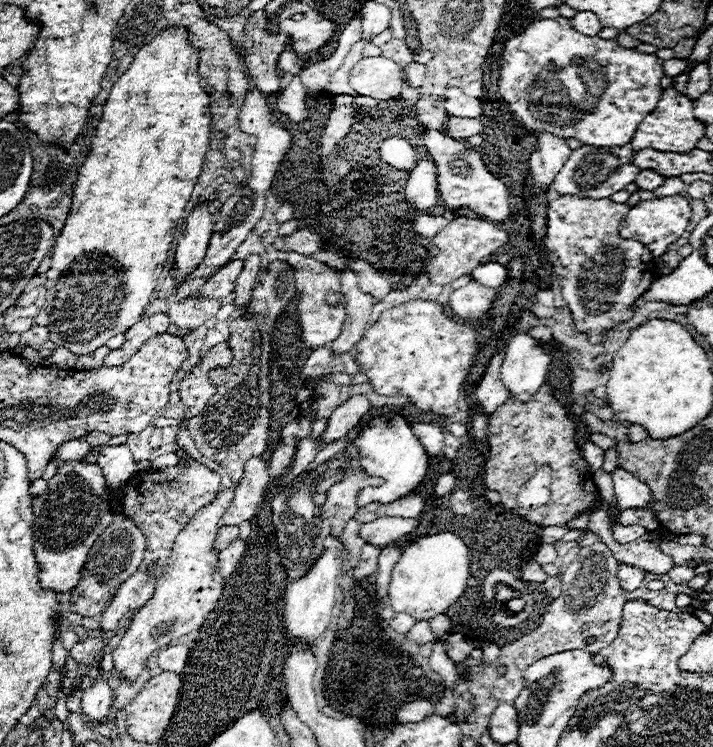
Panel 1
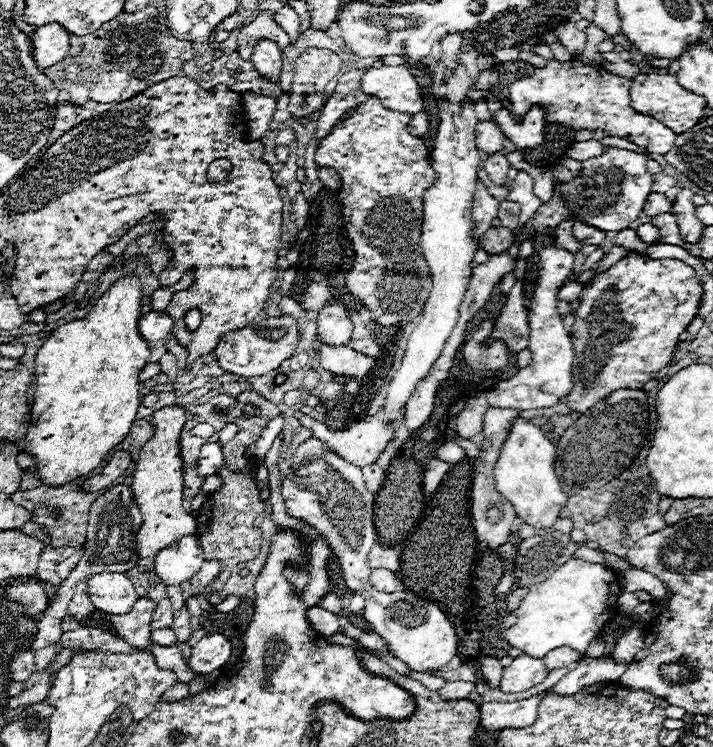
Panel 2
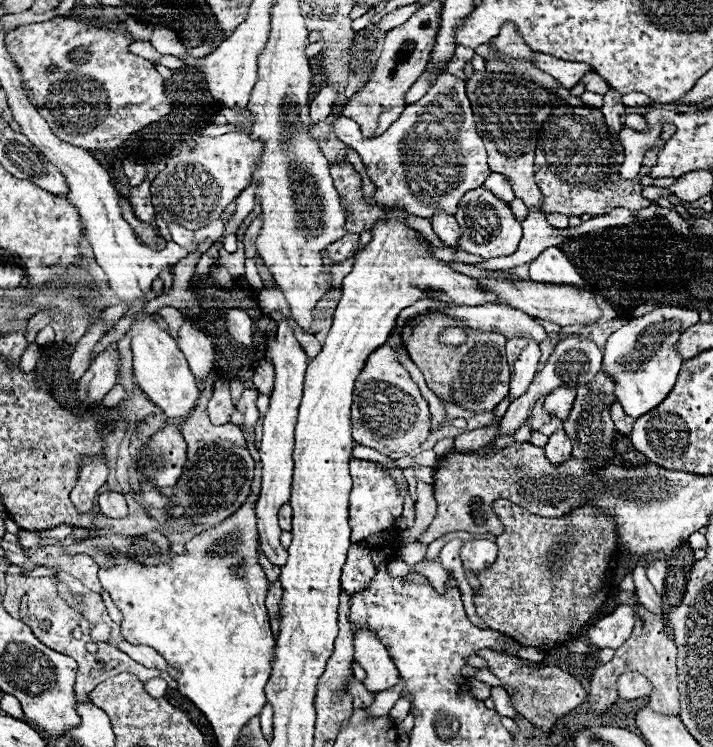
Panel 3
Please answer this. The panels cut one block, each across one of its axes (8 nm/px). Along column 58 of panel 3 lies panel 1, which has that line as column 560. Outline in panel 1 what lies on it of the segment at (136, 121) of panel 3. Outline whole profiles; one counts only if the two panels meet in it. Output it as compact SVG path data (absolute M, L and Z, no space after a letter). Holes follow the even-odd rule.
M544 18L528 24L504 44L500 60L500 96L508 104L512 116L530 132L550 132L564 140L576 138L588 146L624 146L632 140L638 124L656 108L662 86L662 60L654 54L640 54L622 48L616 40L584 36L576 32L568 18Z

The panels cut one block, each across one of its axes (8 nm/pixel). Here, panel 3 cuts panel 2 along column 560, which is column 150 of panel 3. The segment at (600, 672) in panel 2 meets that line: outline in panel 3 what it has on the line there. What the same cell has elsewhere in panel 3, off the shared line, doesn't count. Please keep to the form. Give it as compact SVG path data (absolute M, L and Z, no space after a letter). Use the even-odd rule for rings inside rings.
M152 678L152 680L144 682L144 688L146 688L146 692L148 692L150 696L162 698L164 692L166 692L166 682L164 682L162 678Z

